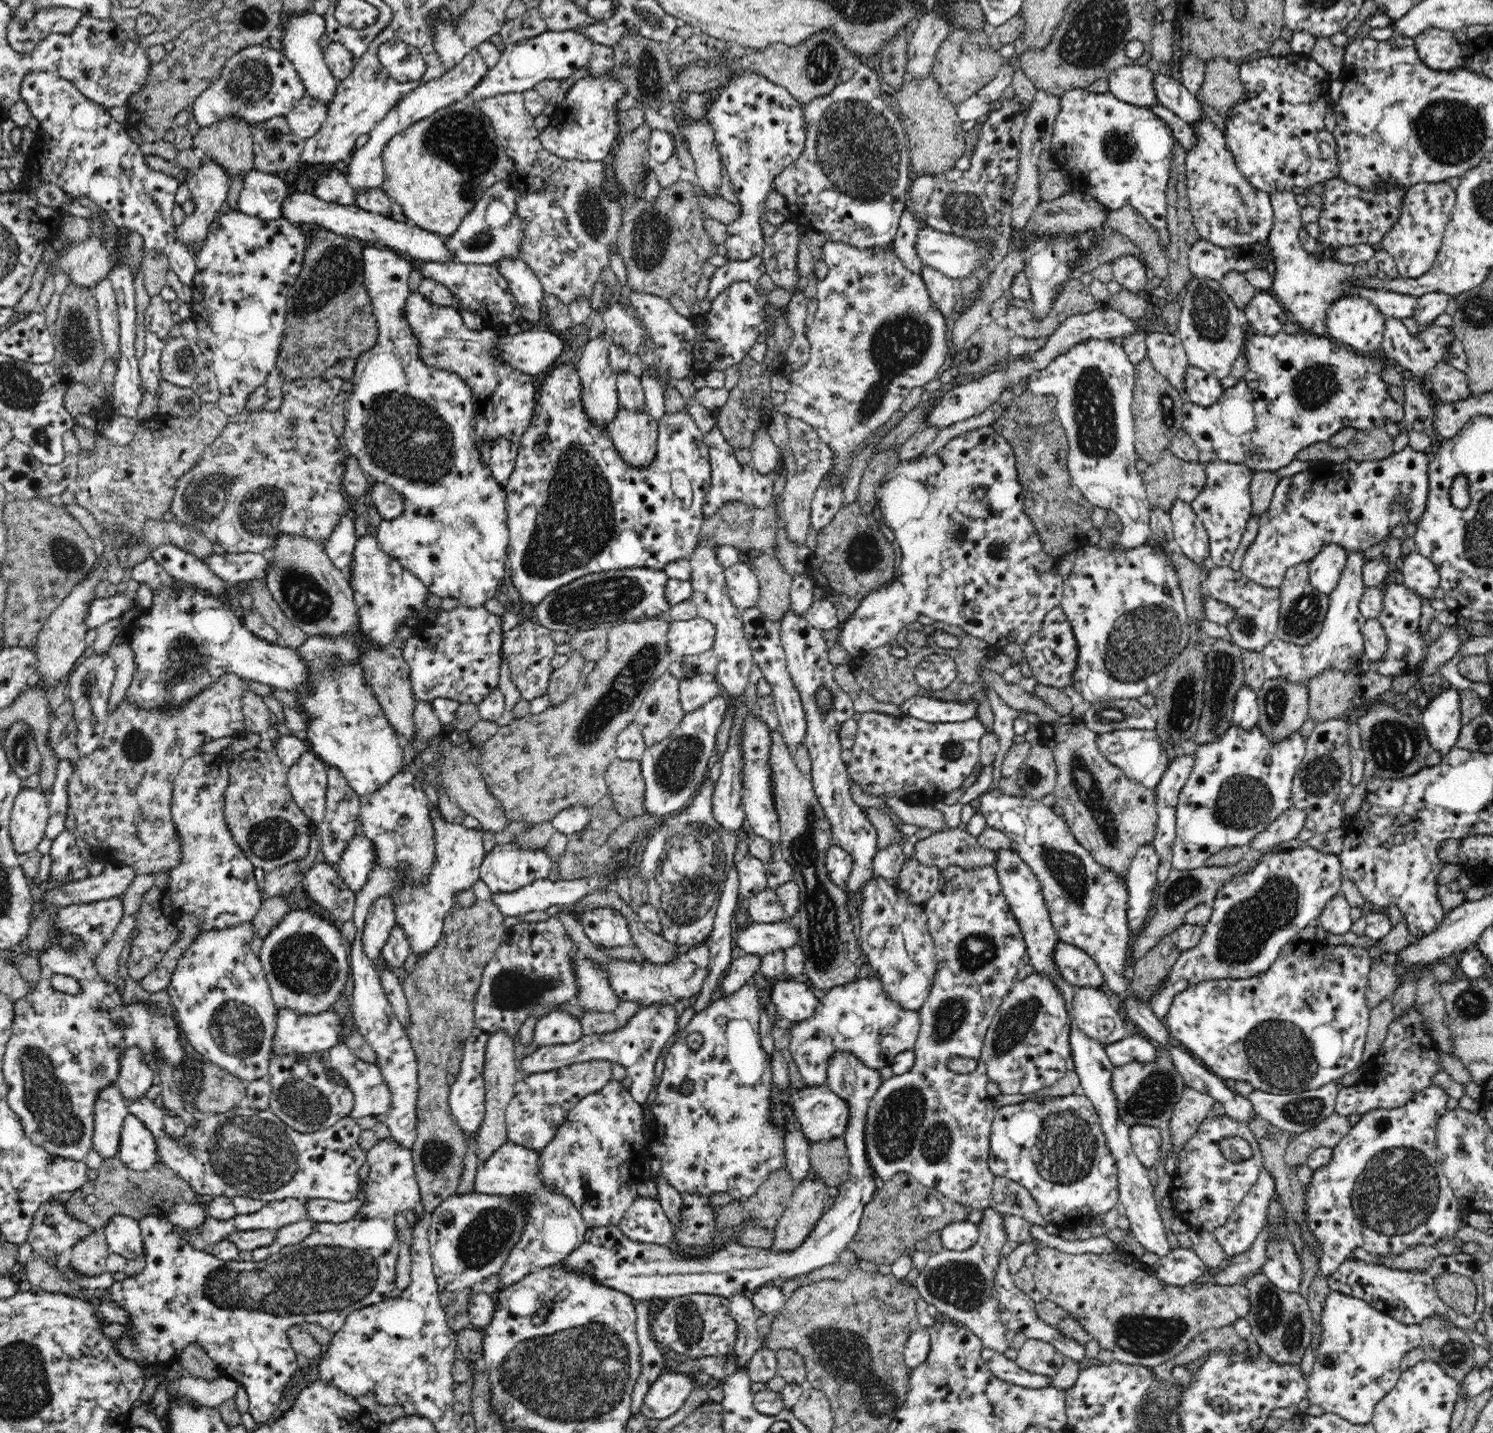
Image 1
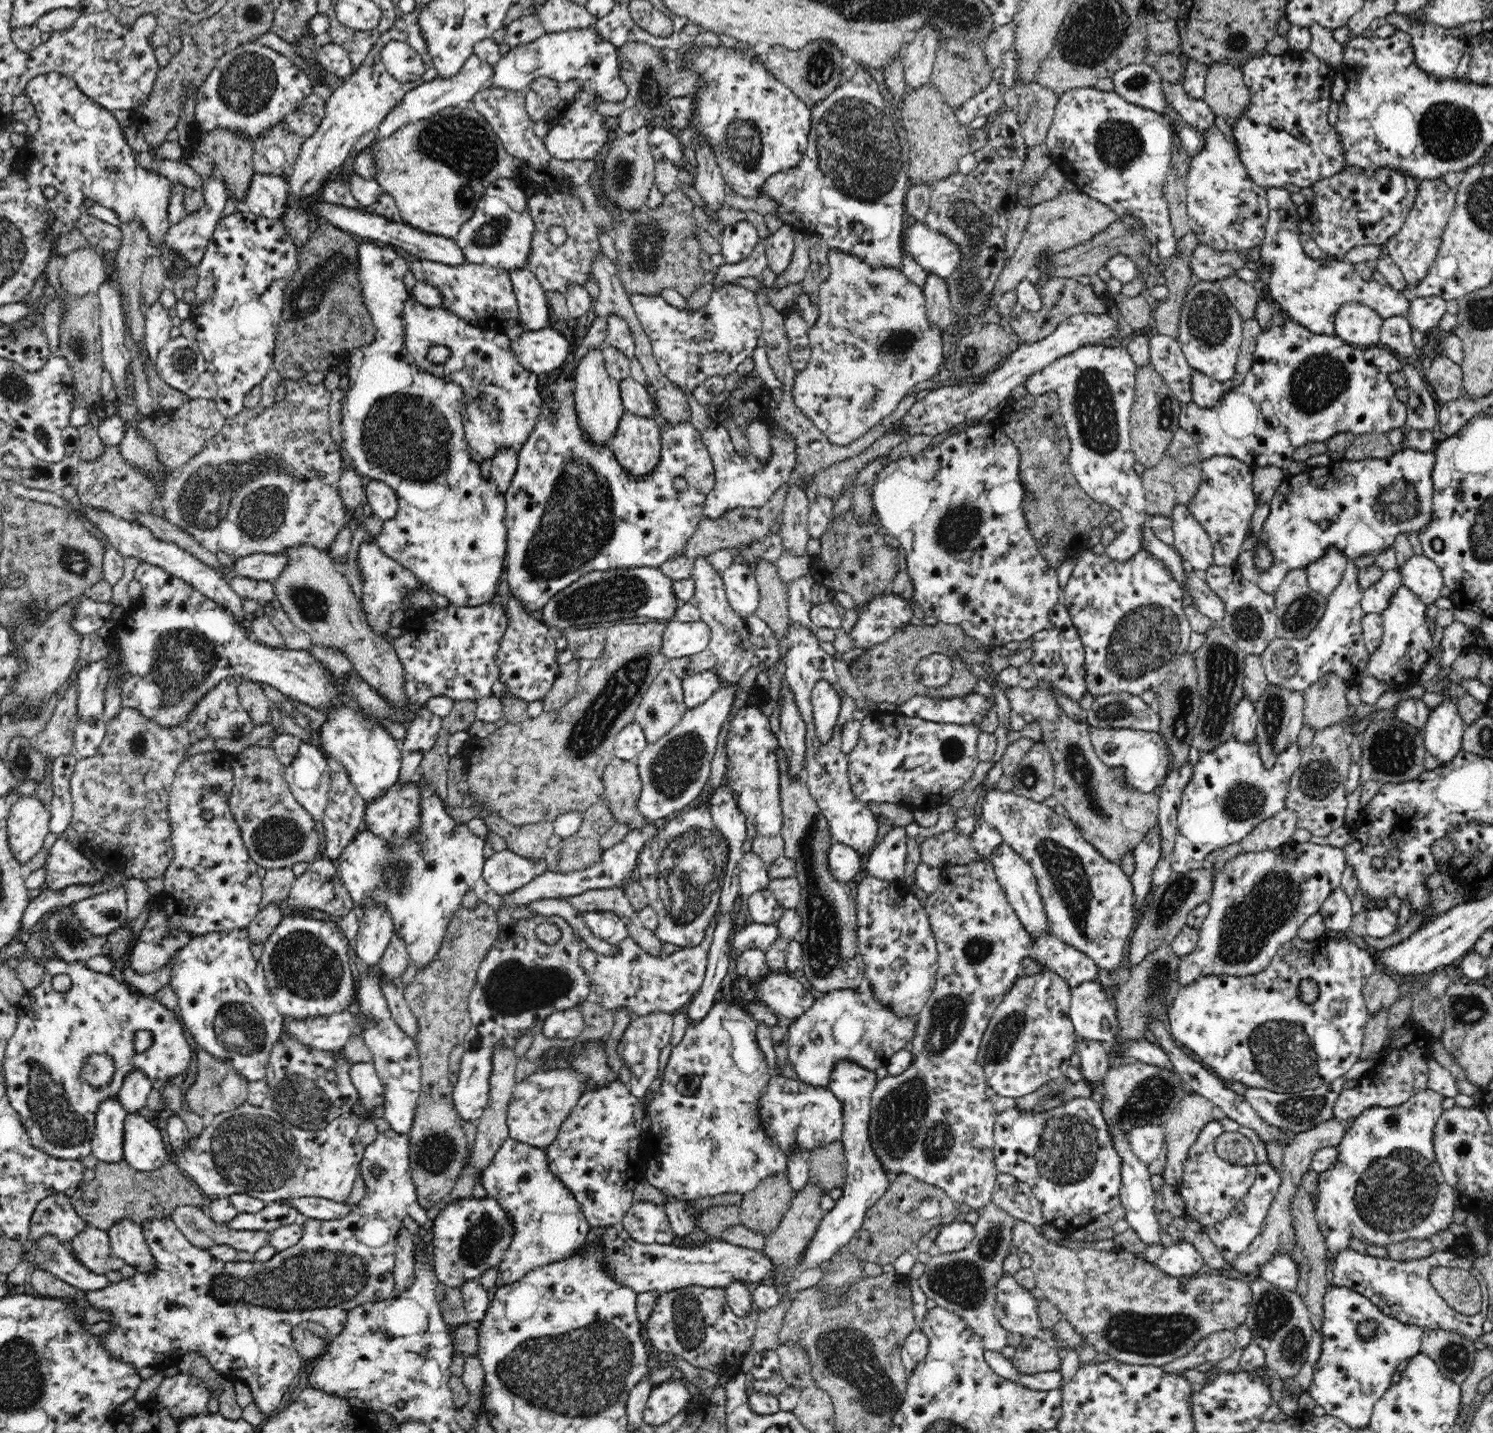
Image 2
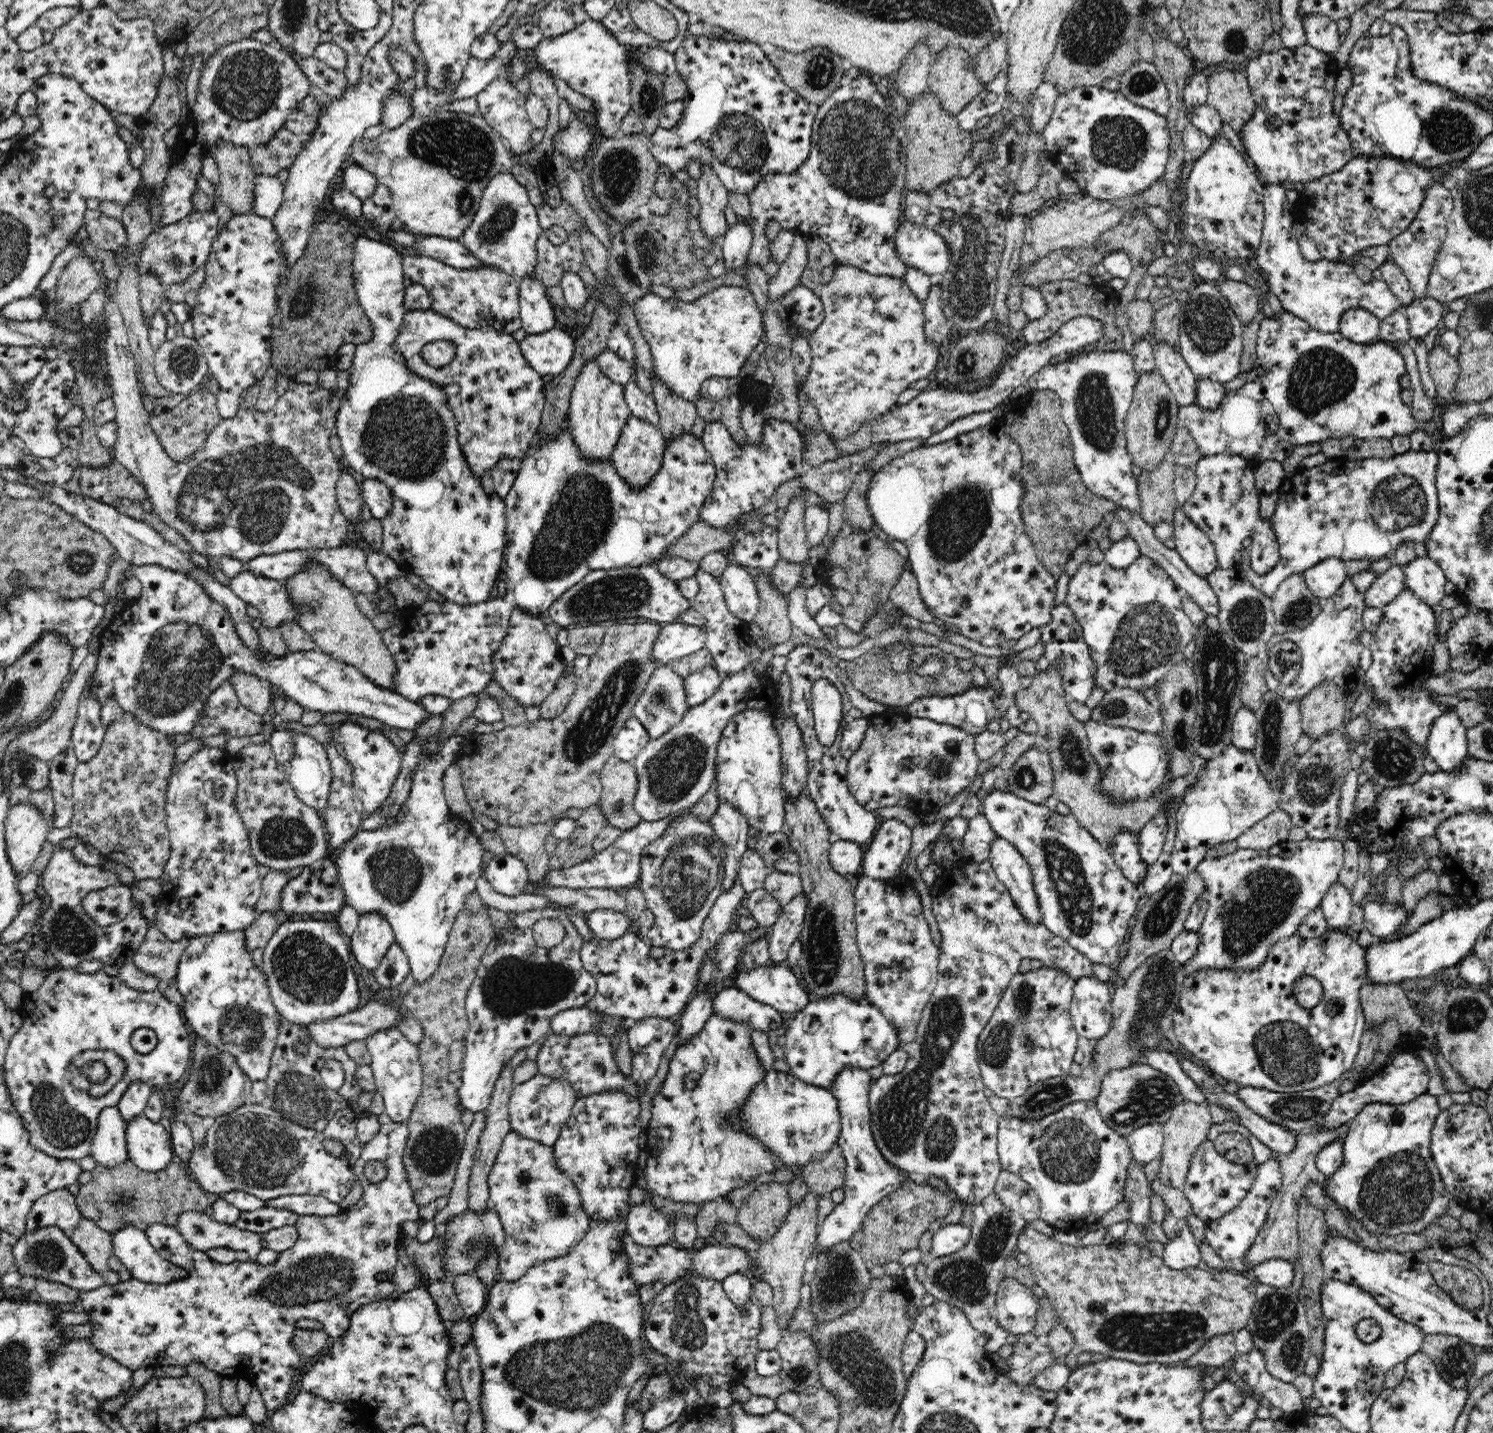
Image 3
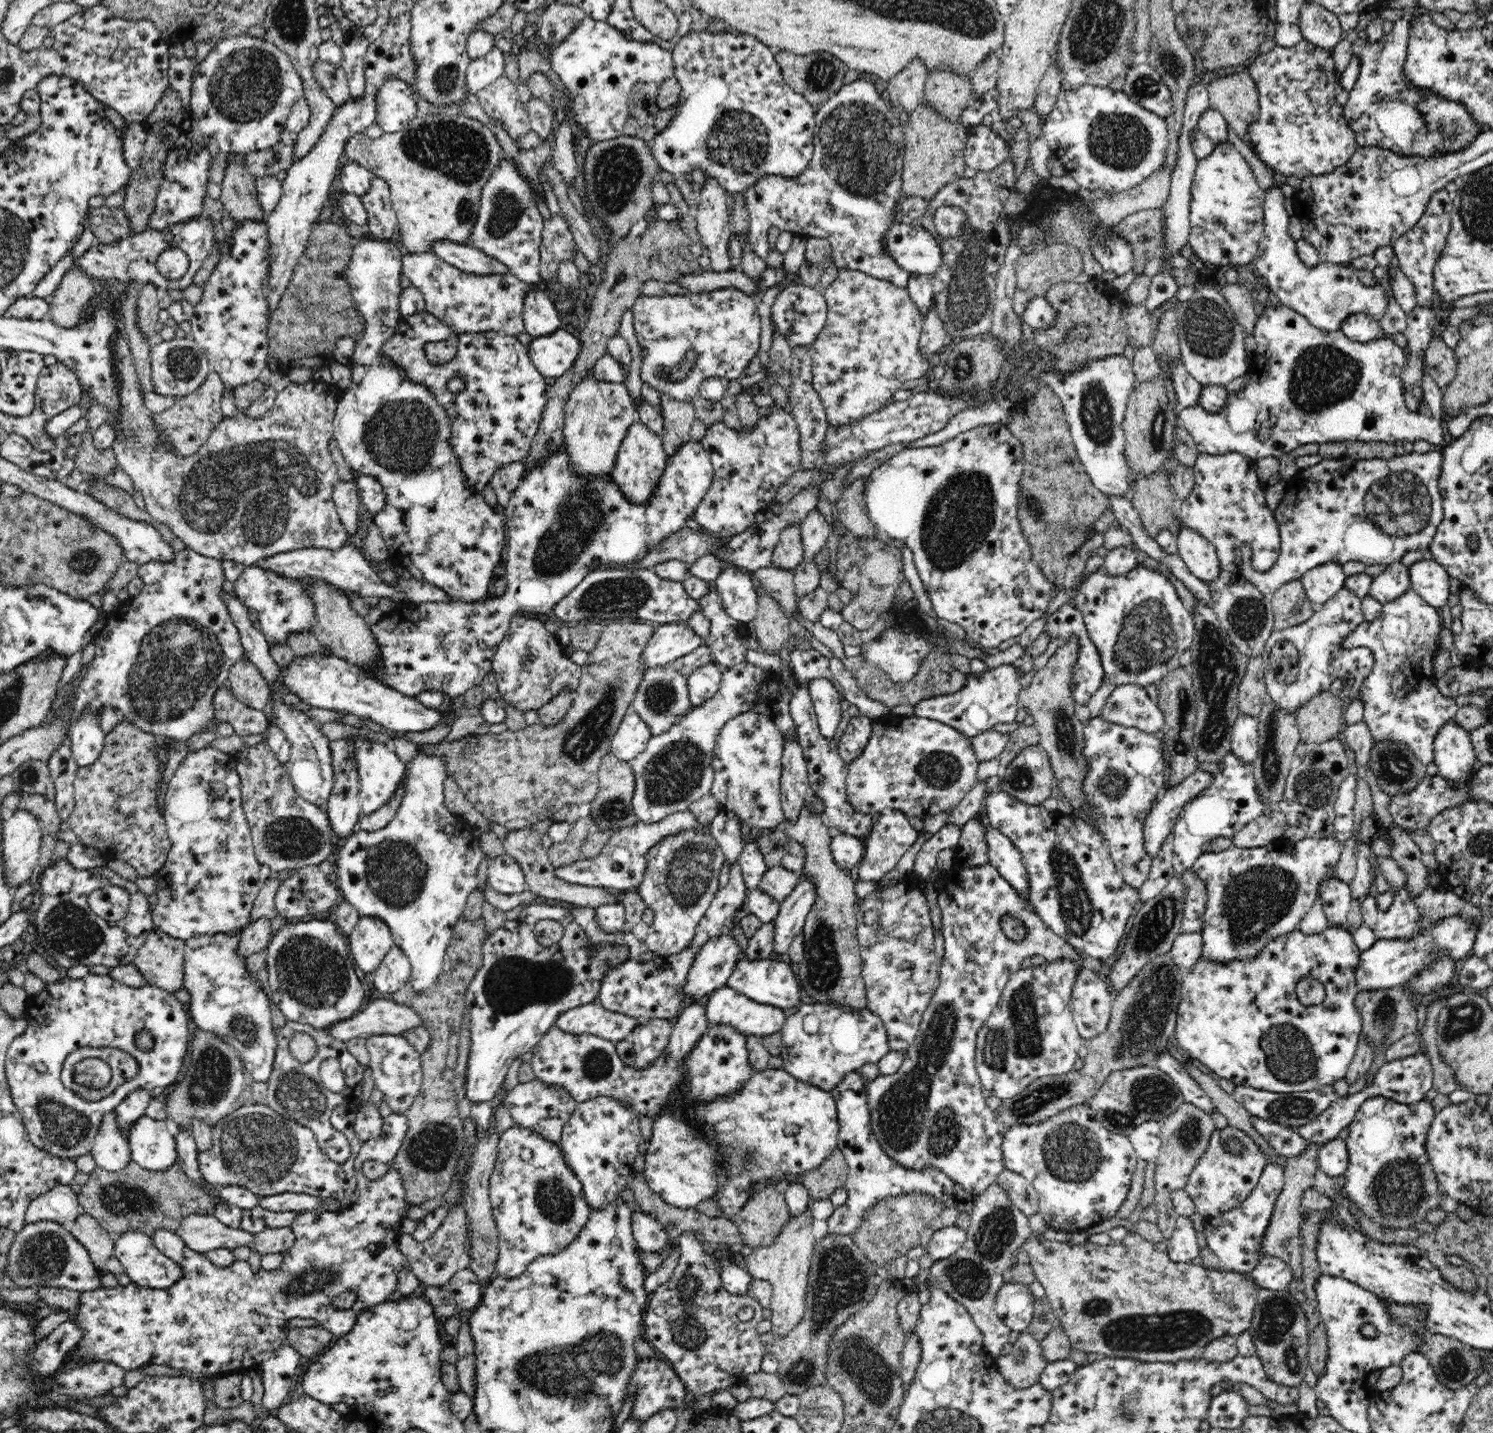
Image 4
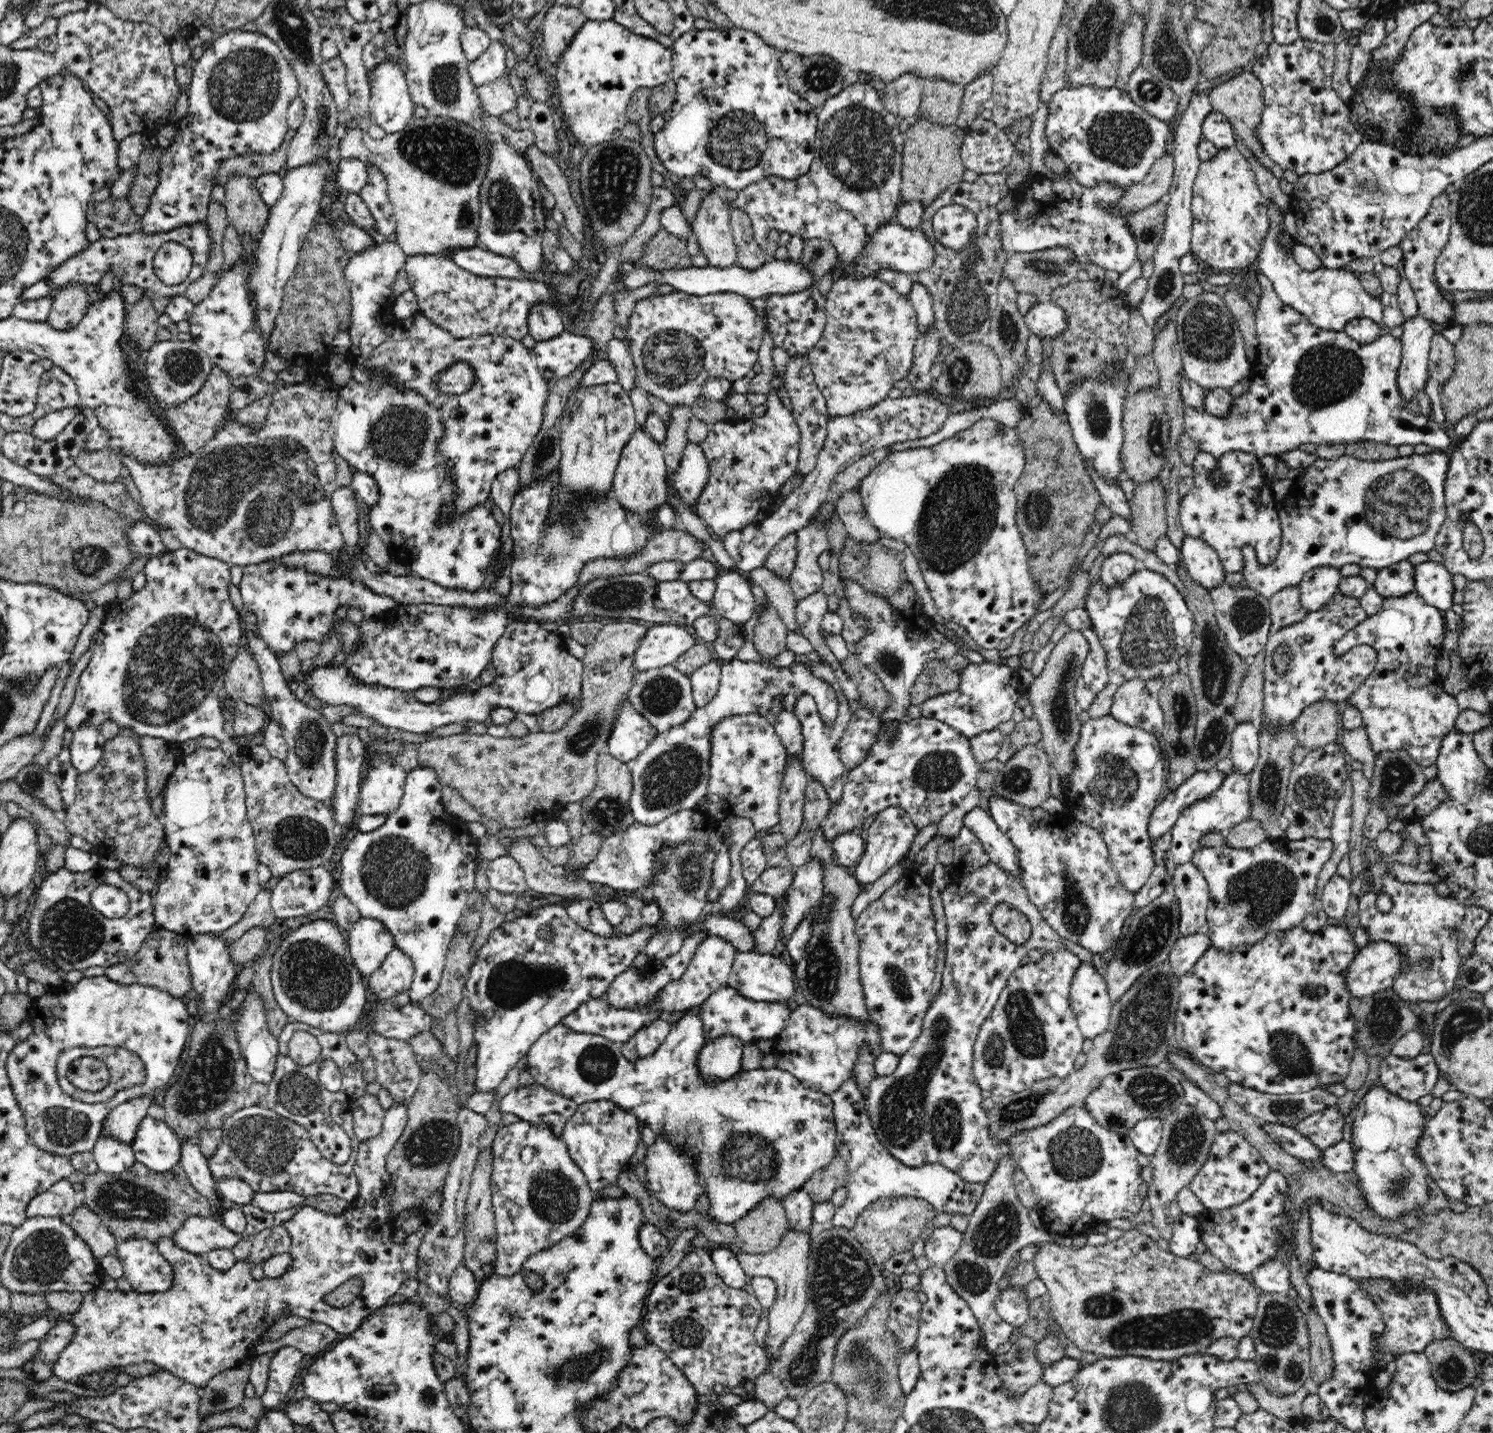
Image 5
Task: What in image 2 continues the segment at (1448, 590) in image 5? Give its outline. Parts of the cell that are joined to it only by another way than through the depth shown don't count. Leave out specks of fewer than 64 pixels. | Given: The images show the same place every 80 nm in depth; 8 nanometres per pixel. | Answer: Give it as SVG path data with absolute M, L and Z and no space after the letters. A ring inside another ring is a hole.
M1424 555L1410 556L1398 566L1402 584L1407 586L1424 604L1432 604L1440 598L1444 579L1440 567Z

